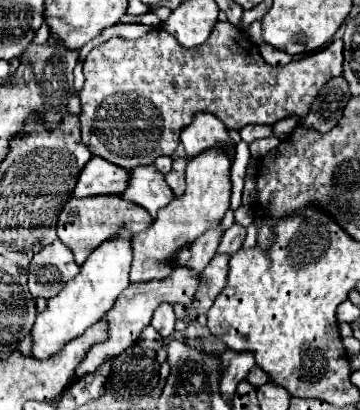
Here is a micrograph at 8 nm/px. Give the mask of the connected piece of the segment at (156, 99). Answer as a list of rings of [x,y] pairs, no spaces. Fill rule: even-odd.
[[[216,23],[208,41],[196,49],[180,47],[164,29],[154,29],[136,41],[114,37],[92,49],[88,53],[88,61],[84,61],[86,83],[80,91],[80,103],[84,109],[80,115],[82,141],[92,155],[118,167],[132,169],[138,165],[152,165],[160,155],[174,155],[180,143],[180,131],[192,123],[192,115],[196,115],[196,111],[208,111],[216,115],[226,129],[236,131],[250,123],[274,125],[290,115],[298,115],[302,119],[308,115],[308,107],[320,87],[328,79],[342,75],[342,59],[342,41],[336,39],[314,55],[294,59],[284,67],[272,67],[264,63],[258,47],[246,37],[246,33],[230,23]]]

